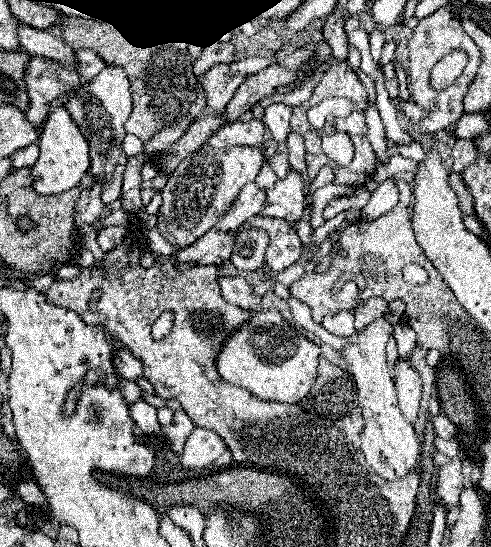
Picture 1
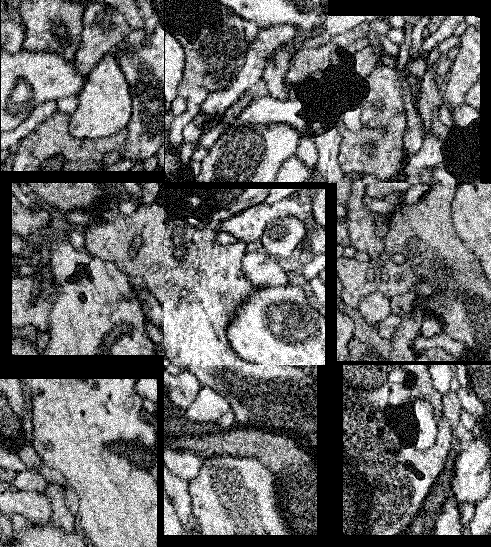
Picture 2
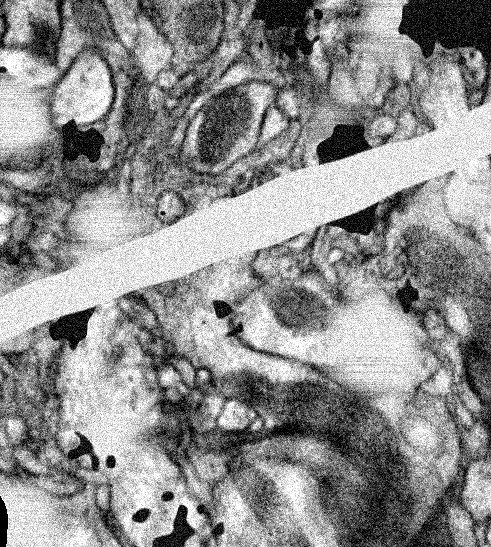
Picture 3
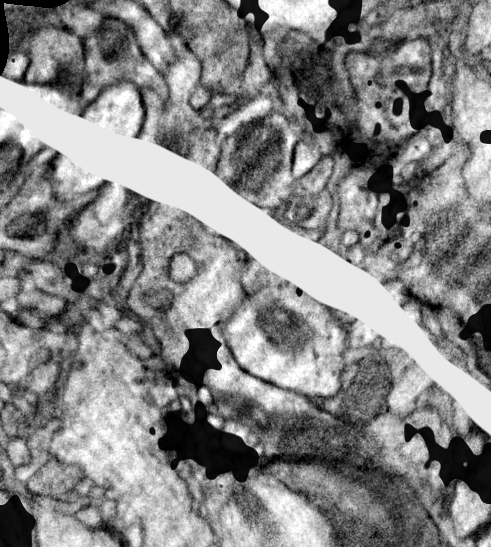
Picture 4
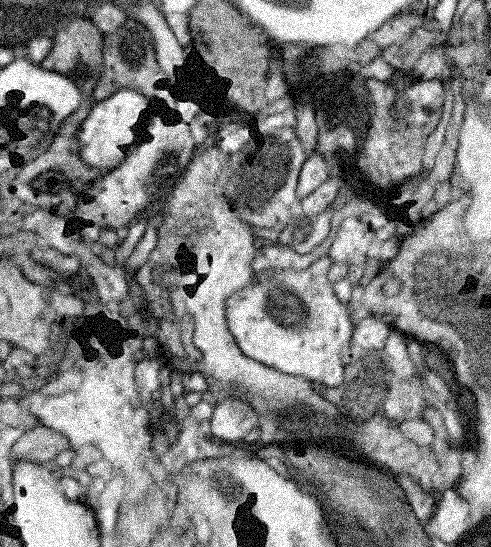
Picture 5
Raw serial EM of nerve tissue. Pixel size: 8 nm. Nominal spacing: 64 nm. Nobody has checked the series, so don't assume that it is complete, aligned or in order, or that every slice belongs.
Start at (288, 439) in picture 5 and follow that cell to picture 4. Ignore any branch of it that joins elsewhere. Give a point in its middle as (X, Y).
(287, 425)

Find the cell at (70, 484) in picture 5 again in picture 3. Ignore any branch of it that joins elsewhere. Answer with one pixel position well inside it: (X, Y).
(77, 504)

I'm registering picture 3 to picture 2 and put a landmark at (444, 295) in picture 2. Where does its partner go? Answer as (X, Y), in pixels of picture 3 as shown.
(442, 283)

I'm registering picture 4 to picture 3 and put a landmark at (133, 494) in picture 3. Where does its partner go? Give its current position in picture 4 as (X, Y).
(141, 509)

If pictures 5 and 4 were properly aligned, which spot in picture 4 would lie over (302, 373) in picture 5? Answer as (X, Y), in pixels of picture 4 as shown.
(297, 387)

